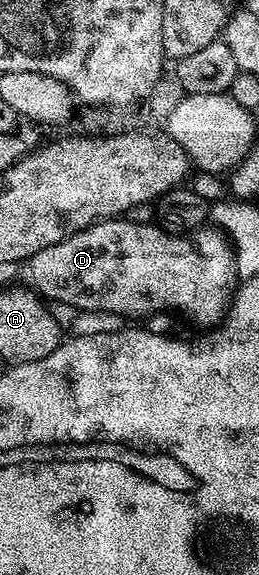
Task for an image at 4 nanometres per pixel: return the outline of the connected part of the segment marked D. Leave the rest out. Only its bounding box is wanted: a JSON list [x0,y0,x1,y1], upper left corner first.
[26,219,238,327]

